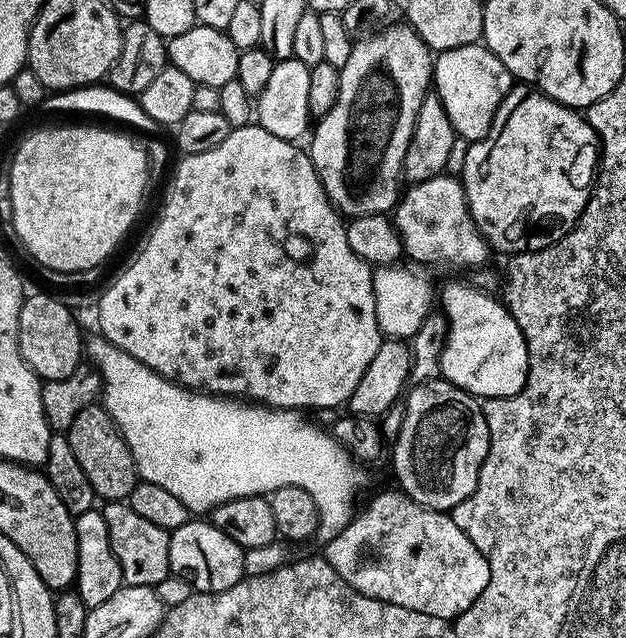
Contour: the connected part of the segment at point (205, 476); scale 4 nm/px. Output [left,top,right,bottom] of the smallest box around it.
[84,334,366,541]

